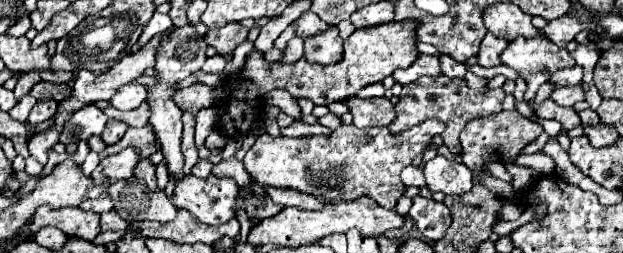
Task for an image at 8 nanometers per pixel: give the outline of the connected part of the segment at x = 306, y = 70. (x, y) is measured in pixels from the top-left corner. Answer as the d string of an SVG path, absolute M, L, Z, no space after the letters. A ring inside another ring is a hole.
M405 20L405 22L387 22L379 26L369 26L369 28L359 28L355 30L343 44L343 56L335 64L317 64L309 62L307 58L299 58L293 64L287 64L283 60L265 60L265 54L259 50L253 50L245 58L243 70L233 74L233 78L221 86L221 94L227 94L229 98L223 100L217 88L211 88L207 84L193 84L189 88L175 90L173 102L181 108L183 114L197 116L199 110L203 108L215 108L217 110L217 128L229 136L229 138L243 138L247 136L255 122L261 122L263 106L265 106L265 96L271 90L287 90L293 98L307 98L313 104L331 104L345 100L347 96L355 96L363 86L381 82L383 78L391 76L397 68L407 68L413 64L417 58L415 50L415 22Z

